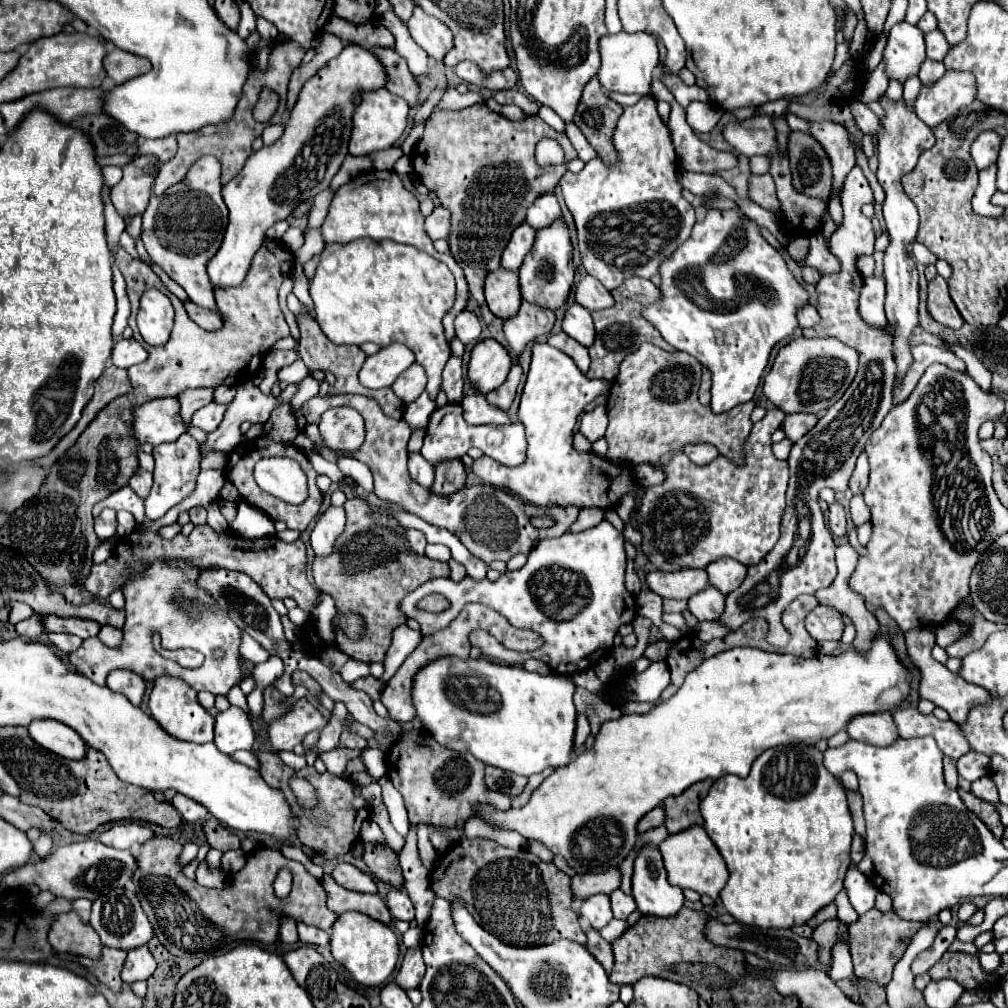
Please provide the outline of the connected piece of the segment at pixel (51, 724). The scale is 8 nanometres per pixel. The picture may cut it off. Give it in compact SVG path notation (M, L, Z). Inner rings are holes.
M35 720L29 724L29 736L45 750L63 756L67 760L83 760L87 744L73 728L59 724L57 720Z

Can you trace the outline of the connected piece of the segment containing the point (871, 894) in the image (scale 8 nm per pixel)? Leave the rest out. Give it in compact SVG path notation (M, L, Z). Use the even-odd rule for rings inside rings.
M851 866L845 876L845 888L851 900L851 906L857 914L865 914L875 906L875 894L877 888L857 870L857 866Z

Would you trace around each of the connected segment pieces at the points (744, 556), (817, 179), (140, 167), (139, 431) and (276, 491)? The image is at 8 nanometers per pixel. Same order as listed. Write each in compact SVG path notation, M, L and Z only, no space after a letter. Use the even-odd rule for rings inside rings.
M773 408L767 410L767 414L757 424L753 424L745 466L735 466L725 456L715 458L707 466L697 466L683 452L677 452L663 466L665 482L659 486L647 486L643 490L639 506L635 508L637 528L643 536L641 548L657 568L671 568L665 572L675 572L683 568L705 568L709 562L723 556L729 556L745 566L751 566L751 564L759 564L767 556L767 552L773 550L773 546L779 540L779 524L785 510L789 468L787 462L781 462L773 456L771 434L781 426L783 418L785 412Z
M791 132L787 140L787 156L795 190L829 200L833 174L823 146L807 132Z
M135 156L123 166L121 182L111 188L113 206L123 218L145 212L157 172L159 160L155 156Z
M161 398L135 406L133 416L133 434L139 444L147 442L151 446L159 446L163 442L175 442L187 432L187 426L179 414L177 398Z
M289 456L263 458L255 466L255 480L261 490L287 504L301 504L307 498L307 476L297 460Z

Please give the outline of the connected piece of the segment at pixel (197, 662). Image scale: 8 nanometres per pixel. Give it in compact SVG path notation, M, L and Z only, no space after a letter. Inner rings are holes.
M157 634L153 635L153 645L162 657L174 660L182 667L196 668L201 666L204 661L202 654L191 649L167 650L162 648Z

